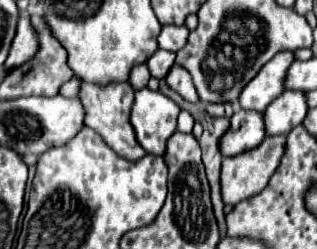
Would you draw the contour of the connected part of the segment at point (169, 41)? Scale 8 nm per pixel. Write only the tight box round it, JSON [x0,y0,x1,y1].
[158,24,188,52]

